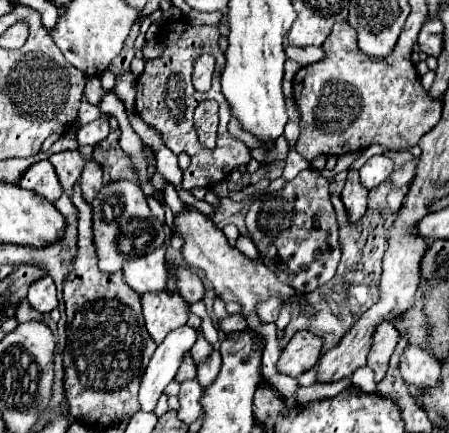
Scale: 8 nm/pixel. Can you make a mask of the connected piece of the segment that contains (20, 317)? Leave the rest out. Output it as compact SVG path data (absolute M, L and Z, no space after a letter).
M22 300L22 302L18 304L18 308L16 308L16 320L18 320L18 322L42 320L42 314L40 314L38 310L34 310L34 308L30 306L30 302L28 302L28 300Z

